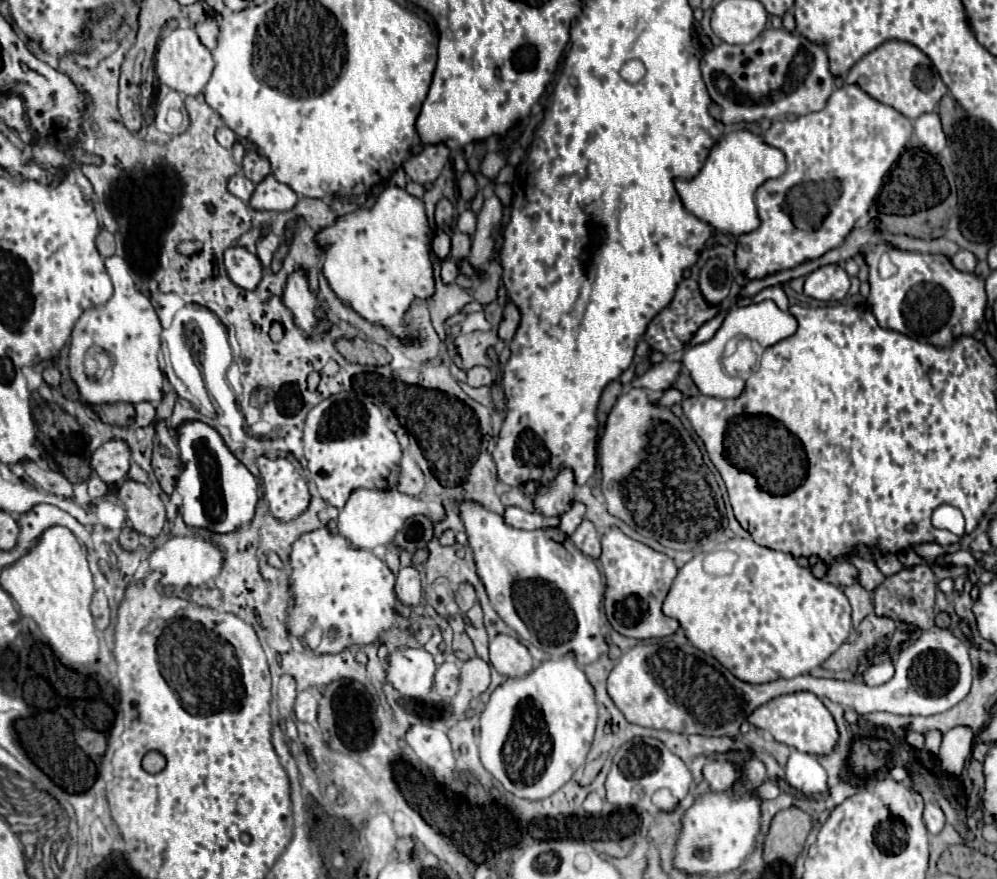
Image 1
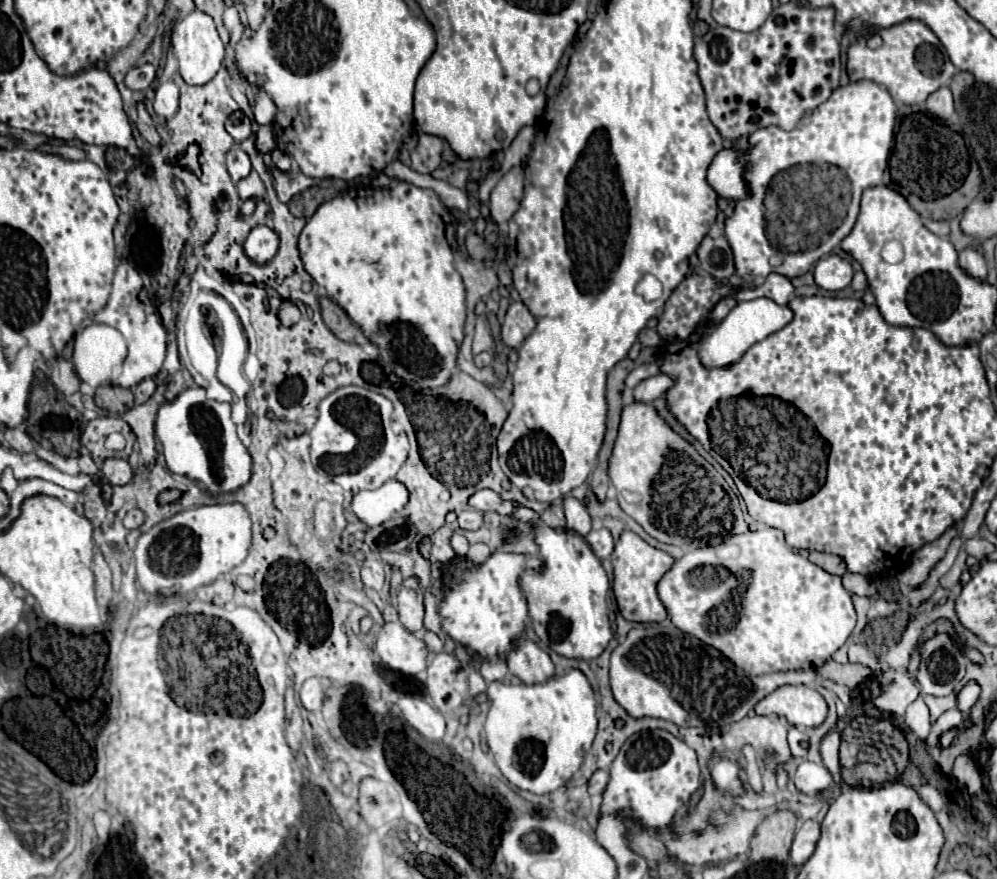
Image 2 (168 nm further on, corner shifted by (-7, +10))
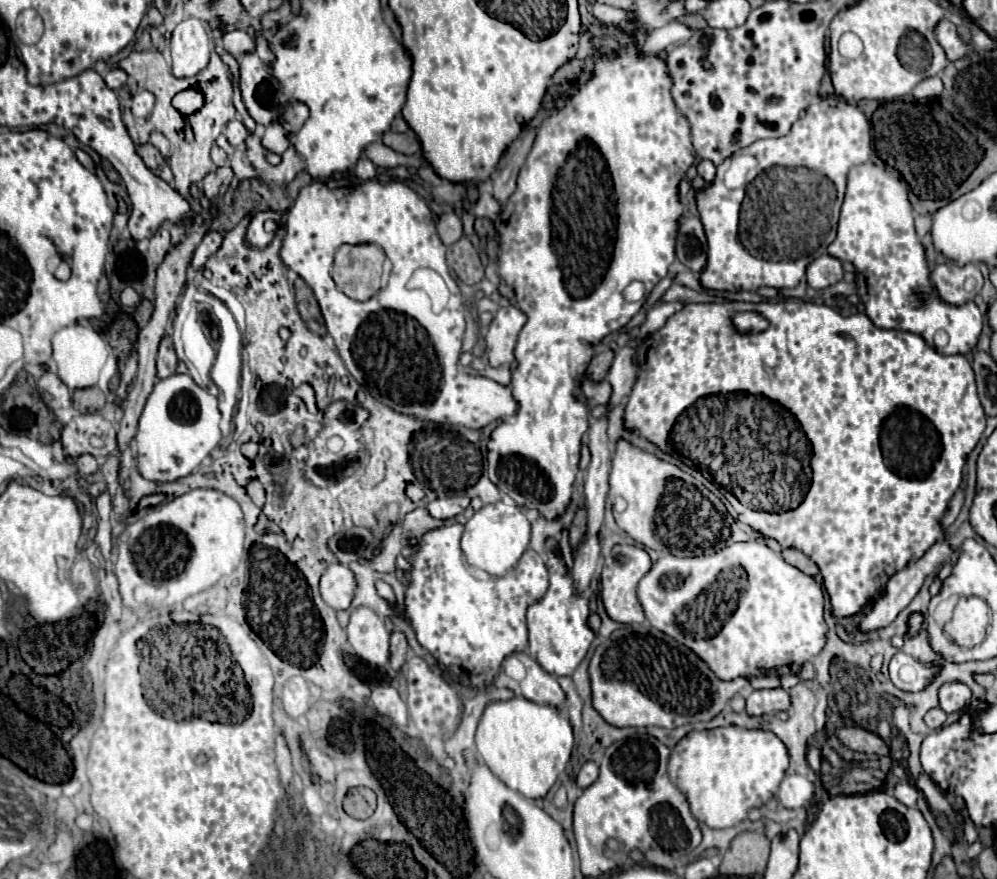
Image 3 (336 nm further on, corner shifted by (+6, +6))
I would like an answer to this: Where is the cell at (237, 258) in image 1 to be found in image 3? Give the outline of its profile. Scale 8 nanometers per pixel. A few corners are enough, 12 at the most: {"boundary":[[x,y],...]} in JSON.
{"boundary":[[261,211],[247,227],[247,243],[265,249],[273,233],[263,229],[267,219],[279,221],[279,213]]}

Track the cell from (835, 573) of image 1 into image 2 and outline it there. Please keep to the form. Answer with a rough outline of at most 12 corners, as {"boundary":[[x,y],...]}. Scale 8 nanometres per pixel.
{"boundary":[[808,553],[808,559],[832,575],[844,575],[846,563],[838,555]]}

